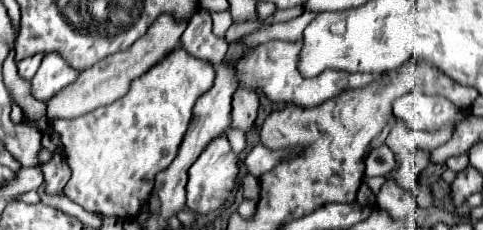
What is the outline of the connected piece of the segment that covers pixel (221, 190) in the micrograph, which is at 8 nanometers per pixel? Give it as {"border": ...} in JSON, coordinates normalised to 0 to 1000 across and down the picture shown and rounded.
{"border":[[[470,587],[445,596],[412,674],[412,691],[391,735],[391,796],[387,796],[387,900],[408,926],[441,926],[462,891],[462,874],[474,857],[487,778],[495,752],[493,670],[484,665],[474,630]]]}

